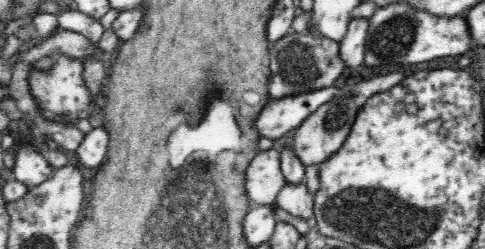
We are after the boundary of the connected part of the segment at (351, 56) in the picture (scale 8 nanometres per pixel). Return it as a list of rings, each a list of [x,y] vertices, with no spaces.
[[[369,19],[367,20],[351,20],[348,24],[345,37],[339,41],[339,54],[343,60],[343,68],[345,68],[346,76],[350,76],[364,63],[364,44],[365,35],[367,35],[367,27],[369,27]]]

